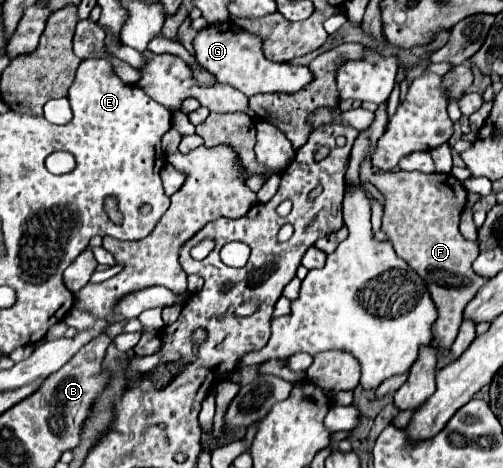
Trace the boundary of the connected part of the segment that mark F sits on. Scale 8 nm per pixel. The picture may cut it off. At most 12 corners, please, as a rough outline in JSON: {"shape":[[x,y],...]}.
{"shape":[[389,171],[381,229],[429,285],[449,349],[485,283],[453,175]]}

